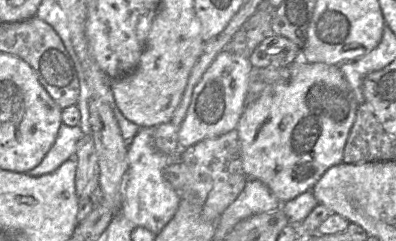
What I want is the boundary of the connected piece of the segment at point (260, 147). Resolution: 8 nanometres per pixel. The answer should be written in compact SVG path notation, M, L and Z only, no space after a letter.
M296 59L289 68L289 80L267 86L254 101L250 101L236 127L245 174L263 182L281 204L311 191L330 167L343 162L345 144L359 106L339 65Z

